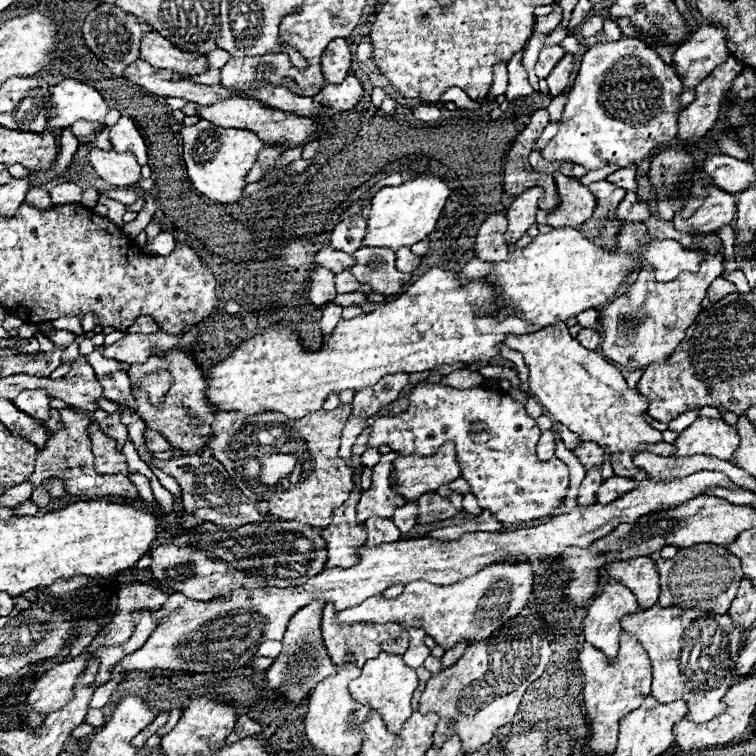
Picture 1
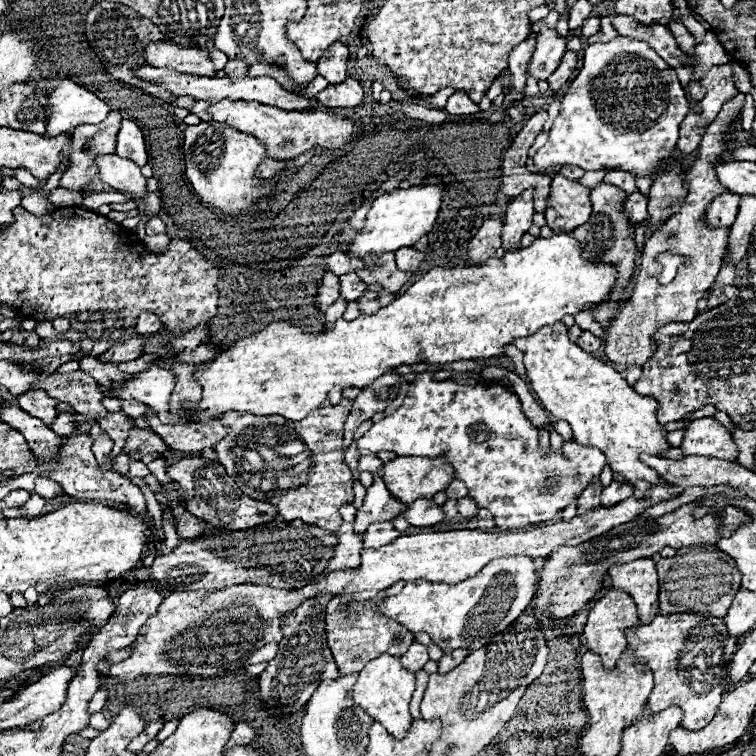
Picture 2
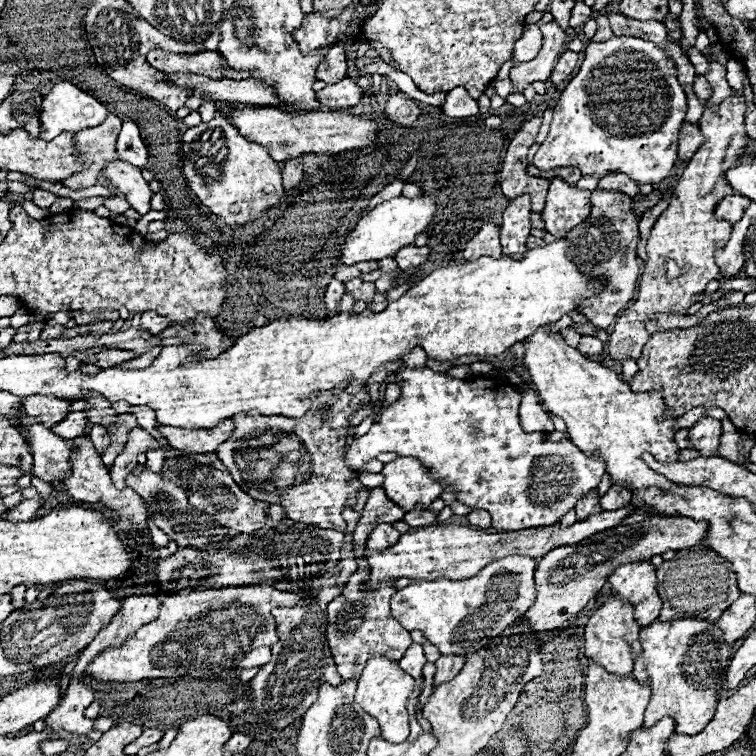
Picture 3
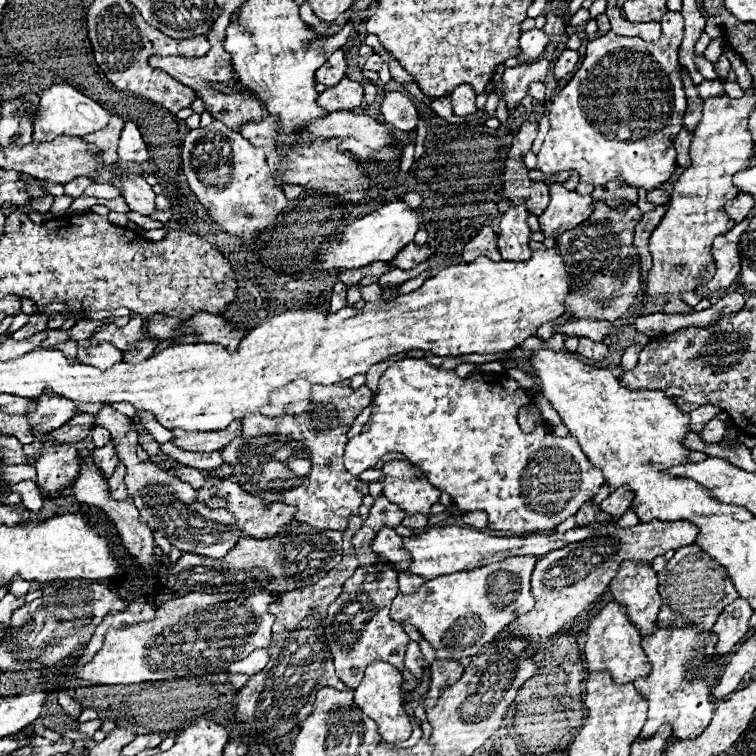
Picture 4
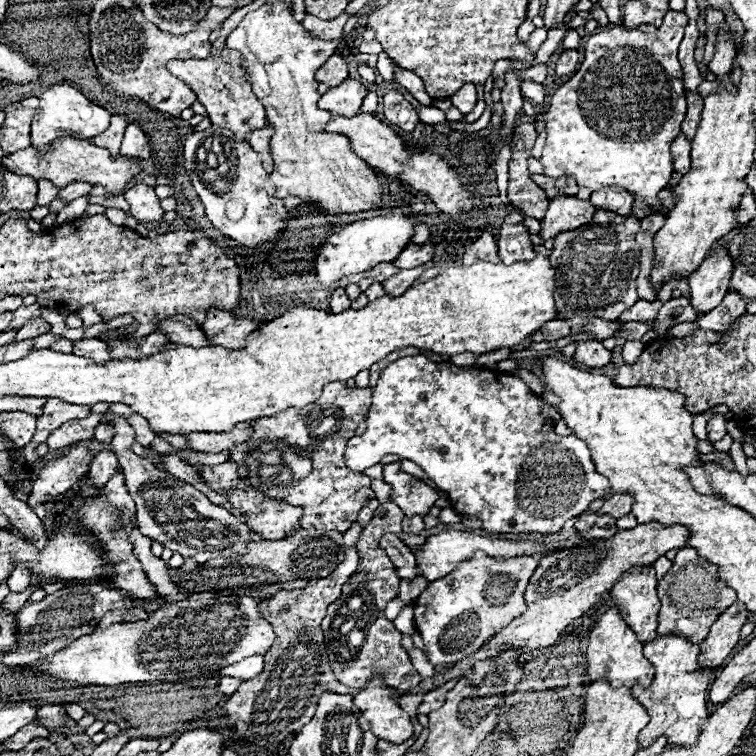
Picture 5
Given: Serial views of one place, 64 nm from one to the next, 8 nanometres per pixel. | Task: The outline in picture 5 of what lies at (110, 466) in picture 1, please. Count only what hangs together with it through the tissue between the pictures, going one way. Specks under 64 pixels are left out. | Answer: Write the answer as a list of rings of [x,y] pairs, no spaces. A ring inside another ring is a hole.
[[[98,424],[96,430],[94,430],[94,438],[96,438],[100,444],[112,442],[112,436],[114,436],[114,428],[112,428],[110,424]]]

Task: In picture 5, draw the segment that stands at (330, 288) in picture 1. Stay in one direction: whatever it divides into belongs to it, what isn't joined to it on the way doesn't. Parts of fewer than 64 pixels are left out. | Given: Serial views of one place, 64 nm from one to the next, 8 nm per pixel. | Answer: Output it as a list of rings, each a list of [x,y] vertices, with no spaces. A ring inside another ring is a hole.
[[[338,286],[332,294],[332,300],[330,300],[330,312],[338,314],[338,312],[350,308],[350,304],[352,304],[352,300],[346,296],[346,290],[342,286]]]

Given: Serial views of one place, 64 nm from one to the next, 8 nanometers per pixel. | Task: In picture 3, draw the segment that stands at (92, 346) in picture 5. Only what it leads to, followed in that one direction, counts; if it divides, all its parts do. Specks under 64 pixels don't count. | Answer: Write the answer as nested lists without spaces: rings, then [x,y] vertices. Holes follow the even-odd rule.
[[[104,348],[102,352],[94,354],[94,356],[88,356],[88,358],[82,358],[82,362],[92,362],[100,368],[112,368],[114,364],[120,364],[120,362],[126,362],[126,360],[132,360],[136,358],[134,352],[130,350],[110,350],[110,348]]]

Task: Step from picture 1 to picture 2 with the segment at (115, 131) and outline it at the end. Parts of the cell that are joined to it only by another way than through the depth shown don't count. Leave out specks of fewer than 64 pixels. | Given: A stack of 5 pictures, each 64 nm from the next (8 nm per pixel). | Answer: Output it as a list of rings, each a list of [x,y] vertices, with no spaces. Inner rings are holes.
[[[122,120],[120,124],[120,130],[116,134],[116,154],[134,160],[138,166],[144,166],[148,162],[142,130],[130,120]]]

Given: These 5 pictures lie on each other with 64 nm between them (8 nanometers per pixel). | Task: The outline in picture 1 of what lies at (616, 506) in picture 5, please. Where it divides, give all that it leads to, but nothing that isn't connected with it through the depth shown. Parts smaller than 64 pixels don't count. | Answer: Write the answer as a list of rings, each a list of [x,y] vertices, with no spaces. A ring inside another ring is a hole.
[[[612,476],[612,478],[602,482],[602,486],[600,486],[598,494],[596,494],[596,502],[598,504],[610,504],[616,498],[620,498],[622,494],[634,490],[636,486],[638,486],[636,480],[622,480],[620,476]]]

